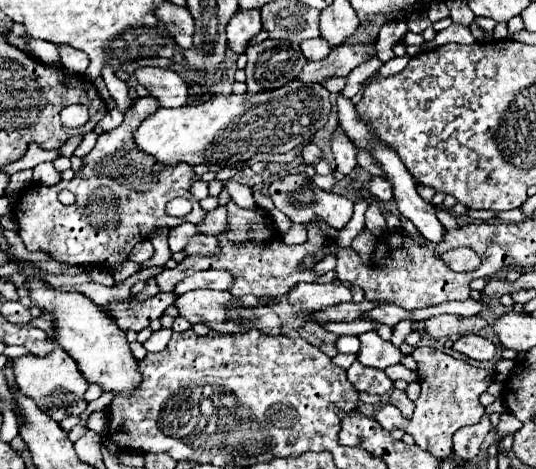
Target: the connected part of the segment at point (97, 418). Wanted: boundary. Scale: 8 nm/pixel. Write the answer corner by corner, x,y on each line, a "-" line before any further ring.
93,412
91,418
87,418
87,428
95,430
97,434
105,434
105,430
107,430
107,420
101,418
101,412

